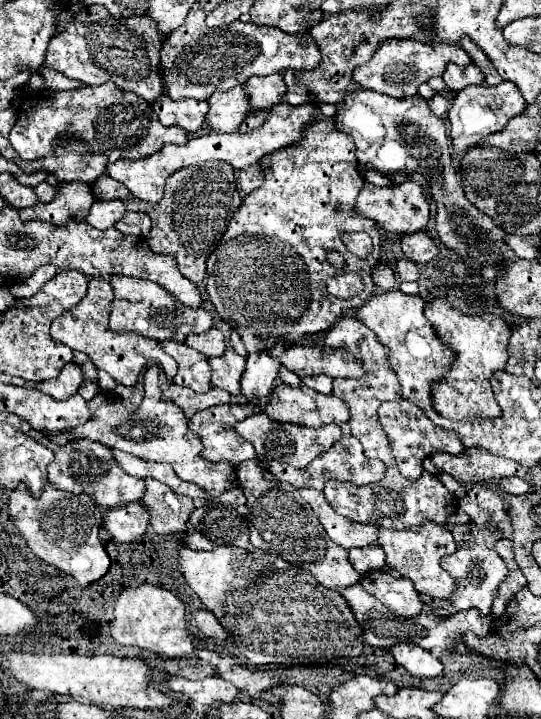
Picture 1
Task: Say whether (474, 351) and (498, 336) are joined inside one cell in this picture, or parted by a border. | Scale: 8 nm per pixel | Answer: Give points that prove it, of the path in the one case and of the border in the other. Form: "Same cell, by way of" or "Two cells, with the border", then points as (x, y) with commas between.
Same cell, by way of (489, 342)

